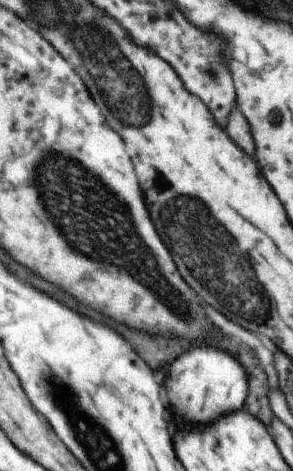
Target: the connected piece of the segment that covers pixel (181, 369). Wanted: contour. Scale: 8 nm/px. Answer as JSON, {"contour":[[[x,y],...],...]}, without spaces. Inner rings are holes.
{"contour":[[[205,346],[193,348],[183,354],[169,368],[169,374],[163,378],[163,386],[175,422],[193,426],[214,423],[229,412],[243,410],[250,391],[249,377],[243,365],[231,354]]]}

